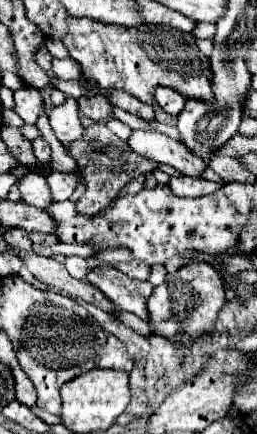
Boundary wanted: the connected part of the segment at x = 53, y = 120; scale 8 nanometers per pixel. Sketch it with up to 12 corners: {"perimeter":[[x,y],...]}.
{"perimeter":[[76,100],[48,112],[50,128],[62,144],[82,138]]}

